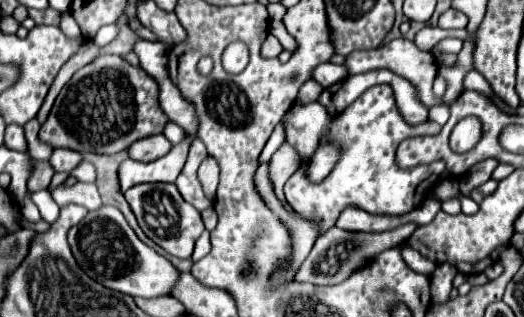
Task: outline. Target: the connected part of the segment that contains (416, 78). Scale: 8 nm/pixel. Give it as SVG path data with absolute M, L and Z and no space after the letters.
M397 38L397 40L391 40L379 48L373 48L373 50L357 50L357 52L351 52L347 58L345 58L345 68L349 72L349 76L353 74L361 74L361 72L369 72L369 70L379 70L379 68L385 68L385 70L391 70L395 72L397 76L403 76L405 80L409 82L415 82L417 86L417 98L419 102L425 106L425 108L431 108L431 106L437 106L437 104L443 104L443 98L437 98L433 96L433 78L435 78L435 56L431 52L423 52L419 50L411 40L407 38Z

